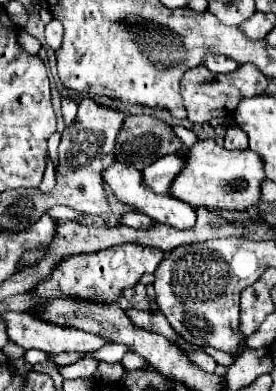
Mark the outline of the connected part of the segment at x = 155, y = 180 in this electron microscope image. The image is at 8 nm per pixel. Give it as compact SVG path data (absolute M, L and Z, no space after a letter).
M183 154L163 156L161 160L153 162L151 166L147 166L143 170L143 182L145 182L145 186L149 186L149 190L153 190L155 194L165 194L169 190L171 180L183 168L183 162L185 162Z

